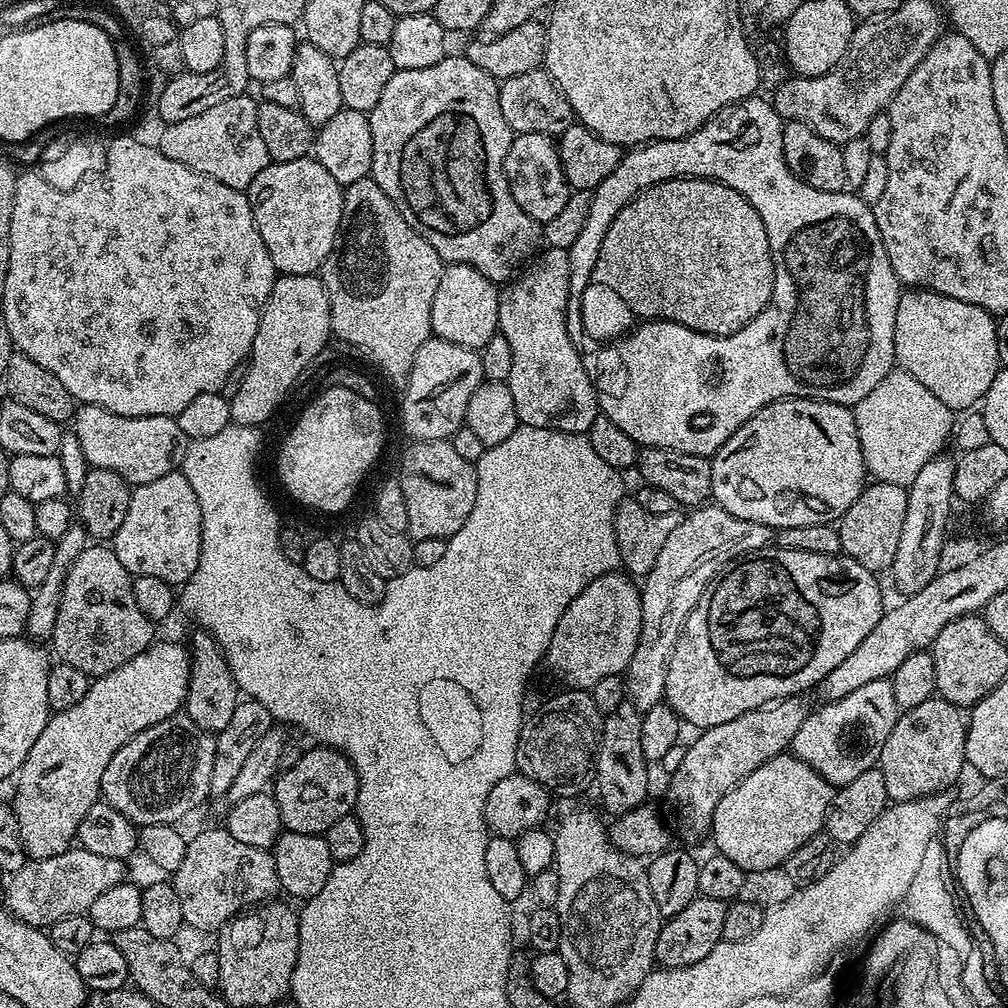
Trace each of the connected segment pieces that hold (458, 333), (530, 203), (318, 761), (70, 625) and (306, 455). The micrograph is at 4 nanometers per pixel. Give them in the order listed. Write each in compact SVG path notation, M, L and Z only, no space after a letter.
M448 264L442 278L438 282L438 290L434 290L432 303L432 335L442 338L446 342L454 342L458 346L475 348L477 350L486 346L490 338L498 334L498 302L501 289L493 281L487 280L480 271L469 264Z
M521 132L513 135L512 145L504 159L506 178L510 186L510 194L514 194L514 202L530 214L530 218L539 220L541 225L548 224L566 206L570 189L560 161L560 149L557 141L546 134L537 132Z
M312 746L312 749L301 751L294 766L283 769L274 781L274 795L278 802L278 814L284 828L298 834L321 835L338 818L349 815L356 807L358 798L358 774L352 761L347 760L334 748Z
M93 543L86 550L82 550L78 558L74 558L66 574L66 582L62 586L58 616L50 641L51 647L56 647L56 652L60 655L57 656L59 663L74 666L74 670L82 670L90 678L105 676L110 674L110 670L118 670L118 666L130 662L130 658L142 654L142 650L146 650L154 643L153 621L148 620L146 614L138 610L138 602L134 602L133 579L126 566L118 562L111 547L103 543Z
M327 388L318 393L308 405L300 412L300 417L292 424L292 429L284 436L284 441L280 444L280 453L276 456L276 472L280 475L280 480L284 483L284 488L300 504L305 504L308 508L317 508L320 512L340 512L356 496L356 491L360 488L360 483L364 480L364 475L376 464L376 459L380 456L380 451L384 448L384 416L375 407L373 401L367 400L363 396L354 393L352 390L342 388Z

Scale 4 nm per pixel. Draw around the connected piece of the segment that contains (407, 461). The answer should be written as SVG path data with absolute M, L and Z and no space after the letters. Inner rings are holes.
M421 440L400 460L398 479L406 494L407 535L413 541L422 538L447 540L470 518L478 494L476 466L466 462L448 440Z

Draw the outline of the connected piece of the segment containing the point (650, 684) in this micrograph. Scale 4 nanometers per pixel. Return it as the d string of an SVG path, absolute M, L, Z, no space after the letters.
M715 502L697 506L687 515L678 522L678 526L674 526L654 566L642 577L639 585L642 630L638 634L638 646L634 646L634 658L630 658L630 666L622 679L627 699L642 714L664 700L672 647L678 642L680 631L698 598L702 598L708 589L708 583L733 560L759 548L767 548L774 540L773 529L746 518L734 518L734 514L722 510Z

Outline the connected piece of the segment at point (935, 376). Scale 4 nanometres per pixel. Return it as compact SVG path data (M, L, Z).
M927 290L901 291L894 318L894 350L897 365L918 378L953 414L975 409L1002 367L992 313L982 310L982 306Z

